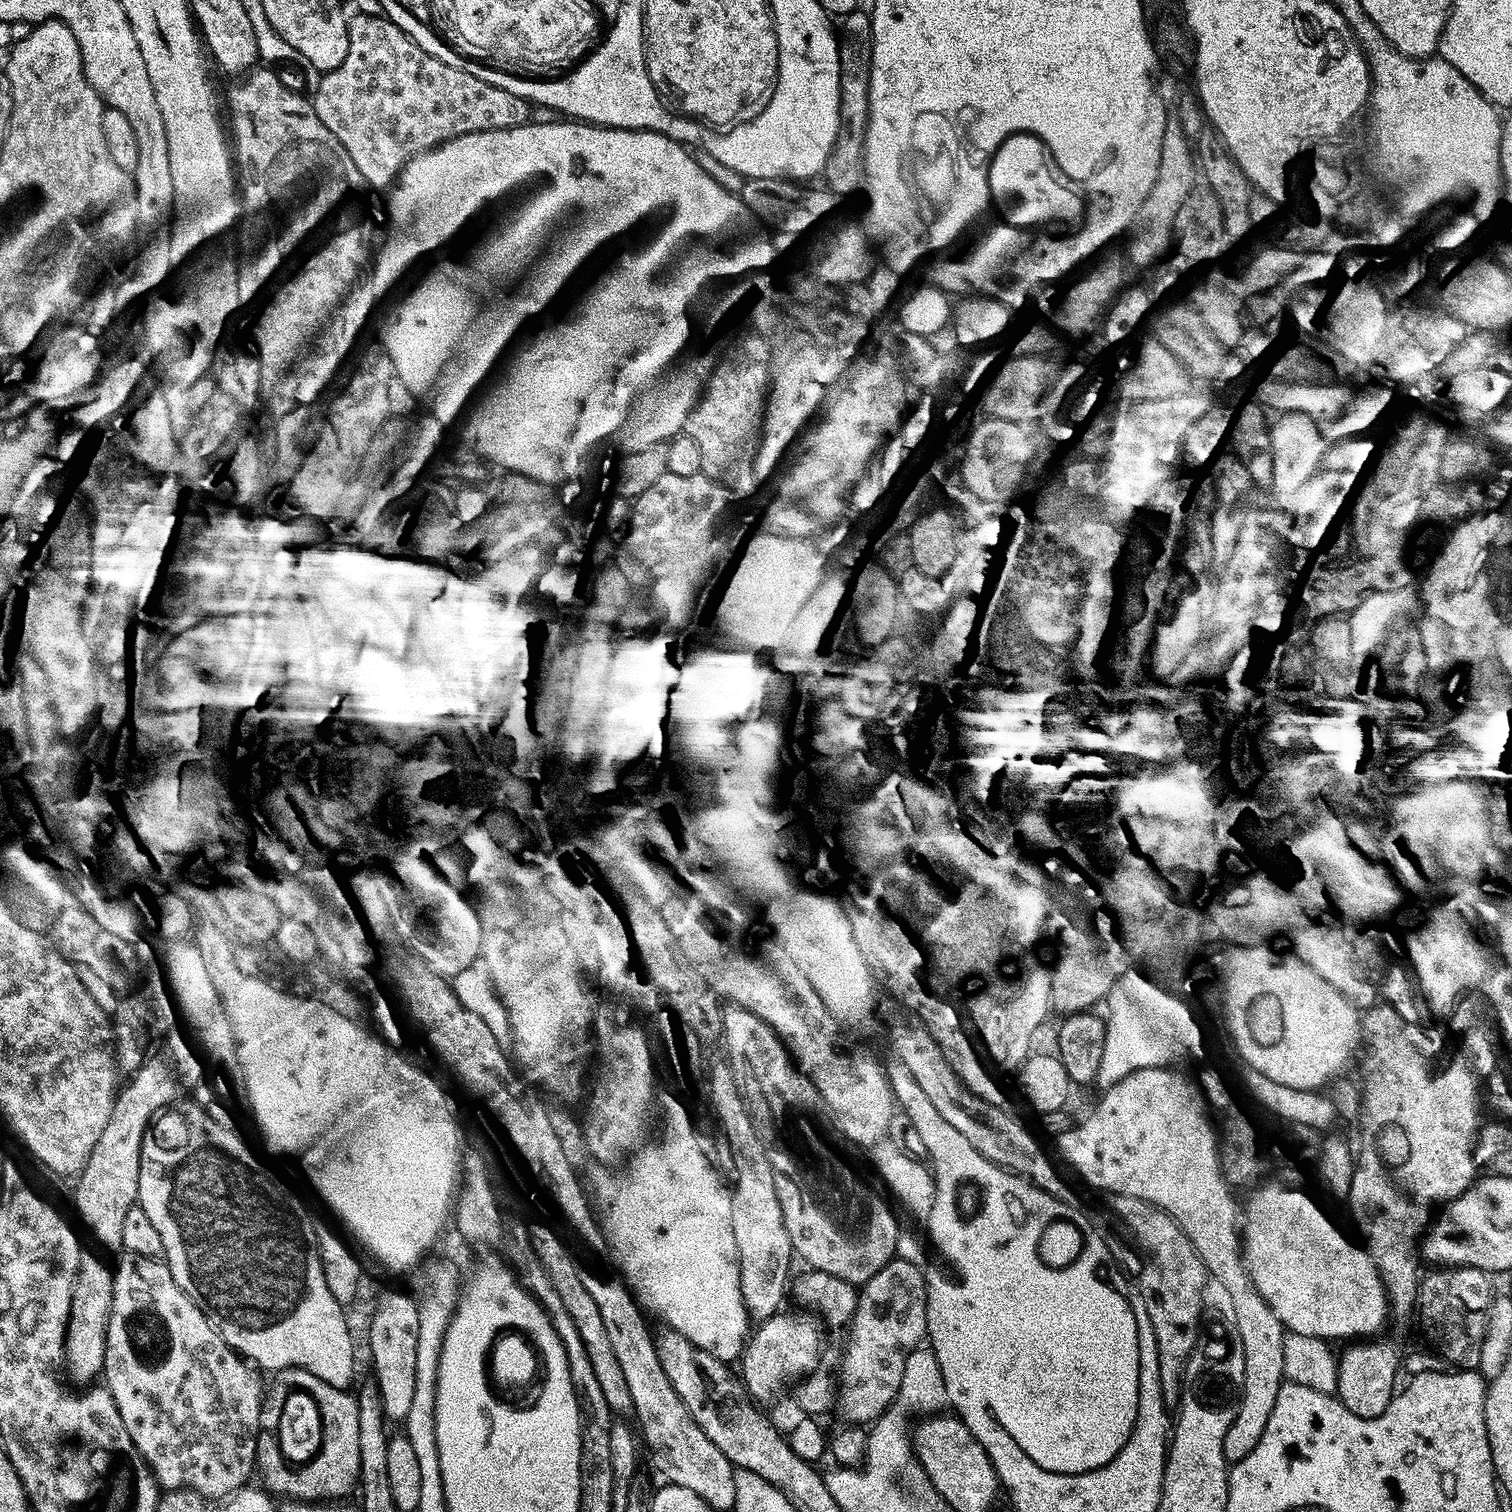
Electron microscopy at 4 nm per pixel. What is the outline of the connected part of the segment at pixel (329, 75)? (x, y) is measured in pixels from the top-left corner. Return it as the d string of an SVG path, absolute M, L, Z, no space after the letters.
M355 10L351 13L348 25L350 26L350 46L346 50L346 54L339 62L331 64L329 68L319 69L318 86L310 91L310 95L314 106L314 114L318 114L318 118L324 123L326 130L330 130L330 134L338 142L338 146L342 146L342 150L346 150L346 158L350 158L350 162L354 162L354 166L358 166L358 170L362 170L362 174L366 174L369 178L377 178L376 176L382 175L383 172L385 175L395 164L397 157L413 142L432 141L437 137L444 136L449 130L459 128L483 128L497 124L523 124L537 115L538 101L535 96L529 95L528 92L510 90L498 82L490 82L490 78L482 78L478 74L467 72L462 66L454 66L454 62L446 62L446 58L442 58L437 52L430 50L422 42L418 42L418 38L414 38L414 34L410 34L401 24L394 22L394 18L387 13L378 14L376 12Z

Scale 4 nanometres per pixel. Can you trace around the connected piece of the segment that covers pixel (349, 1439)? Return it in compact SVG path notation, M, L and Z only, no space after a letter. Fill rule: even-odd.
M280 1368L272 1385L266 1388L260 1402L260 1427L264 1429L256 1438L255 1471L261 1476L263 1487L280 1498L306 1500L309 1502L336 1502L348 1491L357 1487L360 1479L360 1447L358 1446L358 1406L356 1396L351 1391L335 1388L322 1378L314 1378L301 1368ZM289 1392L308 1392L321 1412L324 1440L320 1452L303 1466L288 1463L279 1448L279 1438L275 1431L282 1414L283 1403ZM270 1428L270 1432L268 1432ZM277 1492L277 1493L276 1493ZM280 1495L280 1496L279 1496Z

